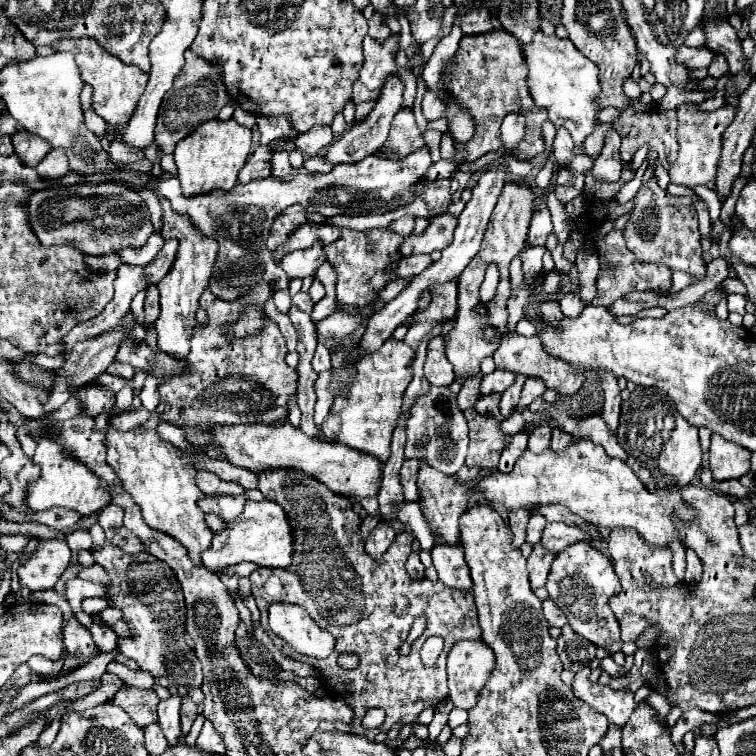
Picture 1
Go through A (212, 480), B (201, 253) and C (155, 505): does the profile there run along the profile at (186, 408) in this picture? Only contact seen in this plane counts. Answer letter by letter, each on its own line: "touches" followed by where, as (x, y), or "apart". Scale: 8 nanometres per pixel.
A: apart
B: touches (189, 341)
C: touches (131, 429)

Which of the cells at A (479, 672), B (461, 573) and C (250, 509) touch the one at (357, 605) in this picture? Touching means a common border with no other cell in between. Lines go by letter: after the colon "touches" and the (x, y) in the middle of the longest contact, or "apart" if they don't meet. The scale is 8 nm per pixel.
A: touches (446, 679)
B: touches (453, 588)
C: touches (291, 535)

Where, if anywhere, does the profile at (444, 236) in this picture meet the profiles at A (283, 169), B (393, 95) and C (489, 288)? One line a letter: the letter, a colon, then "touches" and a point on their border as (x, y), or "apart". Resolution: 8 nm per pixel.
A: apart
B: apart
C: apart

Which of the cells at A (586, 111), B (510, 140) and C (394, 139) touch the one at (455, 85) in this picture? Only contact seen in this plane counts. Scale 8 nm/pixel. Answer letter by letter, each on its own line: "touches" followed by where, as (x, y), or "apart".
A: touches (528, 87)
B: touches (522, 135)
C: apart

